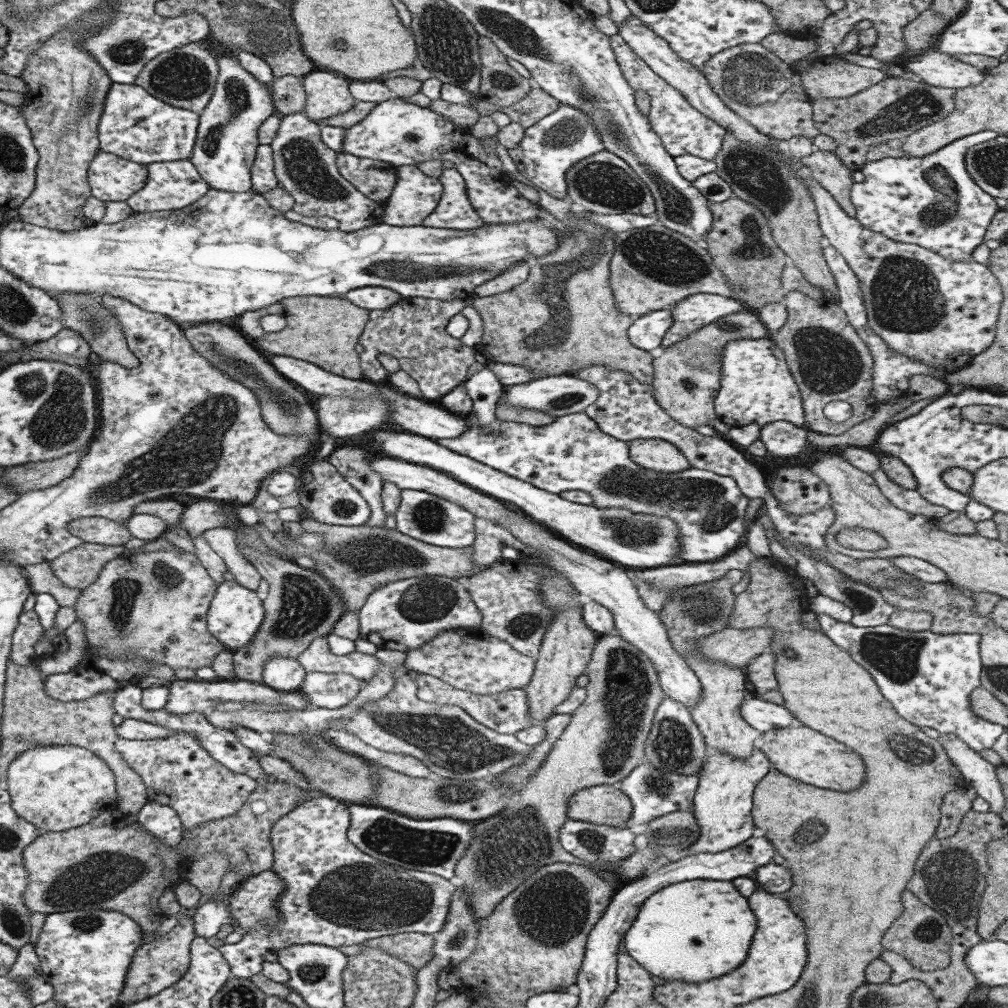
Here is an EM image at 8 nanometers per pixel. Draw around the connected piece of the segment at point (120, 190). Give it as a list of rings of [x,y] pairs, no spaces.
[[[99,150],[89,164],[87,179],[91,196],[103,201],[125,201],[148,180],[147,164],[132,162]]]

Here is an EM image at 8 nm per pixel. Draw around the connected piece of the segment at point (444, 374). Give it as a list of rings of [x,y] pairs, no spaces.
[[[409,297],[400,299],[386,310],[371,310],[369,322],[360,336],[364,352],[359,354],[364,379],[370,382],[388,381],[388,372],[378,361],[380,354],[390,354],[399,366],[416,380],[421,398],[440,400],[456,386],[466,382],[466,371],[476,359],[476,350],[465,346],[460,339],[447,334],[450,320],[460,316],[461,310],[472,304],[468,301],[436,300]]]

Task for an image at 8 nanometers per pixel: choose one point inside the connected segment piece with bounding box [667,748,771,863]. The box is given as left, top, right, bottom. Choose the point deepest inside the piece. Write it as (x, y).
(724, 798)

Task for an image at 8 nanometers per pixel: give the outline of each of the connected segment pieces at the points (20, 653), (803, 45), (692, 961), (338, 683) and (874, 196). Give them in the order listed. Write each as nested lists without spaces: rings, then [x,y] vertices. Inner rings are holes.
[[[35,609],[21,613],[18,626],[13,634],[9,660],[18,666],[31,664],[31,661],[36,660],[34,644],[45,634],[45,627],[41,625]]]
[[[781,32],[765,36],[760,43],[789,65],[809,55],[817,48],[813,39],[797,39],[796,37],[783,35]]]
[[[686,880],[649,896],[624,936],[624,948],[652,976],[706,982],[738,968],[754,940],[757,920],[749,902],[726,880]]]
[[[307,671],[298,690],[314,706],[340,708],[355,698],[362,686],[361,680],[351,674]]]
[[[986,129],[985,131],[980,131],[968,136],[963,136],[942,148],[939,148],[936,152],[931,152],[923,157],[886,157],[877,161],[869,161],[864,163],[862,168],[864,174],[863,182],[854,182],[850,191],[852,204],[856,207],[856,218],[871,231],[879,232],[883,234],[887,239],[895,240],[896,242],[904,242],[906,244],[917,244],[937,252],[940,256],[944,258],[949,258],[950,260],[965,260],[968,262],[972,259],[974,250],[977,246],[985,242],[985,234],[994,218],[994,215],[1000,210],[998,205],[996,205],[996,200],[993,196],[990,196],[987,192],[984,192],[980,188],[972,177],[968,174],[968,171],[965,169],[964,155],[966,151],[978,143],[985,143],[993,138],[996,138],[999,134],[997,132]]]

